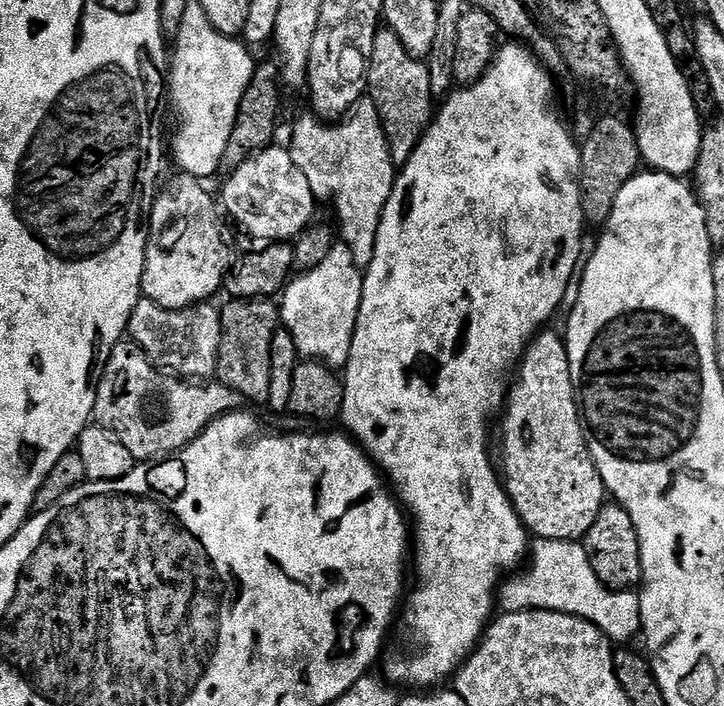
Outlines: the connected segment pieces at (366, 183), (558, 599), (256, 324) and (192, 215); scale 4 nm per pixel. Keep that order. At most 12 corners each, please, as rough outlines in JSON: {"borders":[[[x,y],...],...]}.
{"borders":[[[374,102],[286,144],[366,270],[398,175]],[[533,539],[501,613],[570,614],[627,645],[639,595],[613,592],[583,543]],[[271,299],[227,301],[215,379],[270,398]],[[177,175],[150,212],[141,293],[213,299],[234,263],[221,209]]]}

